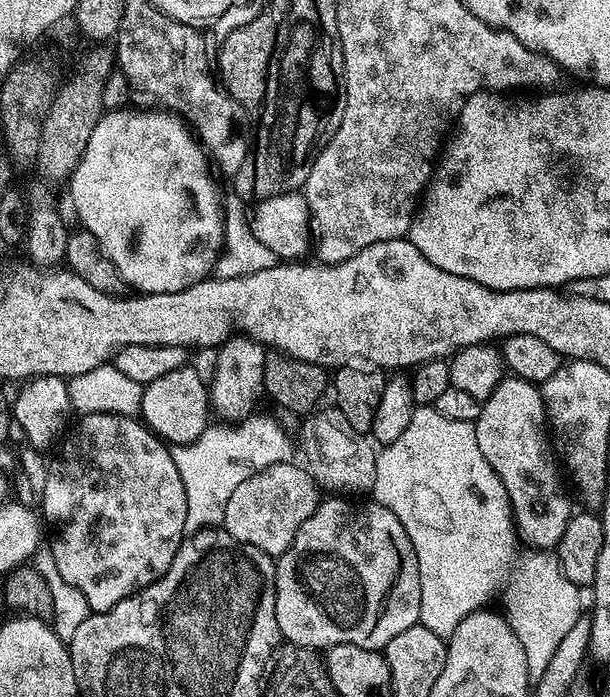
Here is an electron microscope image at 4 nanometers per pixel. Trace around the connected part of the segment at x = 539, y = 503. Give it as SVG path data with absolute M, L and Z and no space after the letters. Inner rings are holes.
M509 375L481 403L475 426L482 458L490 462L494 474L498 474L508 491L519 543L529 544L532 550L555 549L562 530L566 530L566 522L574 515L574 507L564 497L564 484L560 481L562 468L546 431L543 391L537 385Z

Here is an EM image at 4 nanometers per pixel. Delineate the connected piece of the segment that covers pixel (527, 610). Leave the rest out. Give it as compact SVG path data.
M532 554L532 557L520 568L520 592L513 594L506 615L509 623L526 650L528 675L537 678L546 670L554 650L574 624L582 617L580 610L581 589L577 588L562 570L556 572L558 558L554 554Z

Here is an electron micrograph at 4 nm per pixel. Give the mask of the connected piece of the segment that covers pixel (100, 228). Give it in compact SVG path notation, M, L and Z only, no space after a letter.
M108 110L101 115L98 126L94 126L94 134L90 134L90 142L86 142L86 150L80 161L76 163L76 169L72 172L70 183L72 183L72 196L76 199L76 212L80 215L79 223L87 228L90 234L94 234L94 238L100 243L100 249L103 250L110 262L114 262L121 281L127 287L128 284L132 287L129 289L140 294L186 290L198 283L199 280L205 279L213 271L214 263L220 253L224 233L222 196L221 193L216 193L216 184L212 181L211 174L208 173L208 162L200 150L201 143L182 120L158 110L128 111Z

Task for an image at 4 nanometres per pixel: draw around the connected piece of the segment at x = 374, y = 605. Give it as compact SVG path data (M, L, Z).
M352 498L321 499L314 514L298 526L294 542L275 561L276 617L280 635L289 644L317 650L339 644L383 650L390 638L420 623L418 558L402 522L386 506L355 502Z

